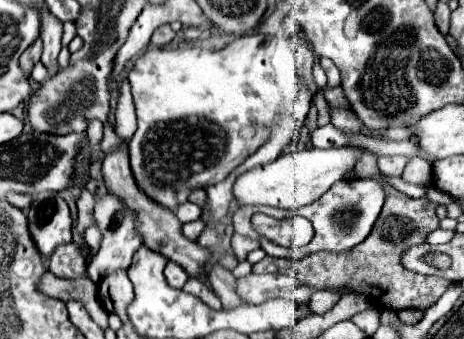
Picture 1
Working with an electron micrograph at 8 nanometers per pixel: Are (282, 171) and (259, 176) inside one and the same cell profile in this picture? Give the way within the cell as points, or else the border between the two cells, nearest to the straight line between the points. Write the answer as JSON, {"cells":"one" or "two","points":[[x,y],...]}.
{"cells":"one","points":[[270,176]]}

